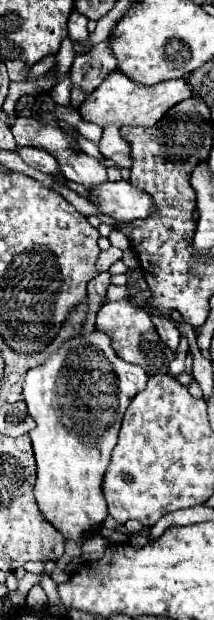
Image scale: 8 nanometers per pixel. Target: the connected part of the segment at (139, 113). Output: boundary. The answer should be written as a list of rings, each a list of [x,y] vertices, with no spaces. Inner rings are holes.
[[[119,69],[111,71],[103,83],[85,99],[85,103],[81,105],[79,113],[85,121],[97,123],[101,127],[113,123],[117,127],[123,125],[141,125],[141,127],[151,127],[155,125],[173,105],[193,97],[195,91],[191,91],[189,87],[189,79],[167,79],[163,83],[157,83],[155,87],[143,87],[141,83],[135,83],[133,79],[127,79],[127,75],[123,75]]]

